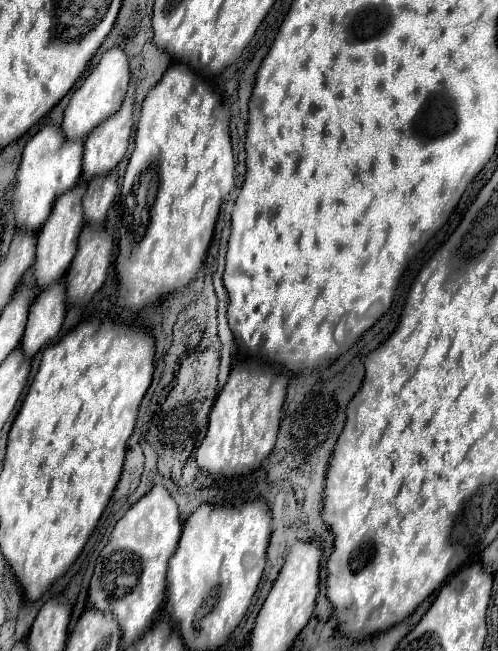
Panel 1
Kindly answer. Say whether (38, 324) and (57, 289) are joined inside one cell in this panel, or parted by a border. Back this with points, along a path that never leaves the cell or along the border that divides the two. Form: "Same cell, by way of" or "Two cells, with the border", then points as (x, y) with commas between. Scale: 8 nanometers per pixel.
Same cell, by way of (49, 307)

